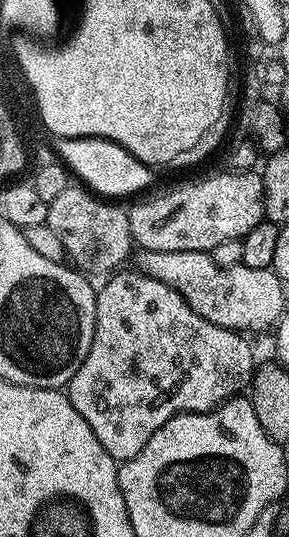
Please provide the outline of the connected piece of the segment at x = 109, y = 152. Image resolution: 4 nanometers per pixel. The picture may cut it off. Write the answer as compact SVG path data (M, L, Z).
M62 137L57 138L53 144L59 155L57 158L65 168L99 196L120 199L116 197L126 197L144 190L156 177L149 165L142 163L136 156L130 155L115 141L106 140L103 137Z

